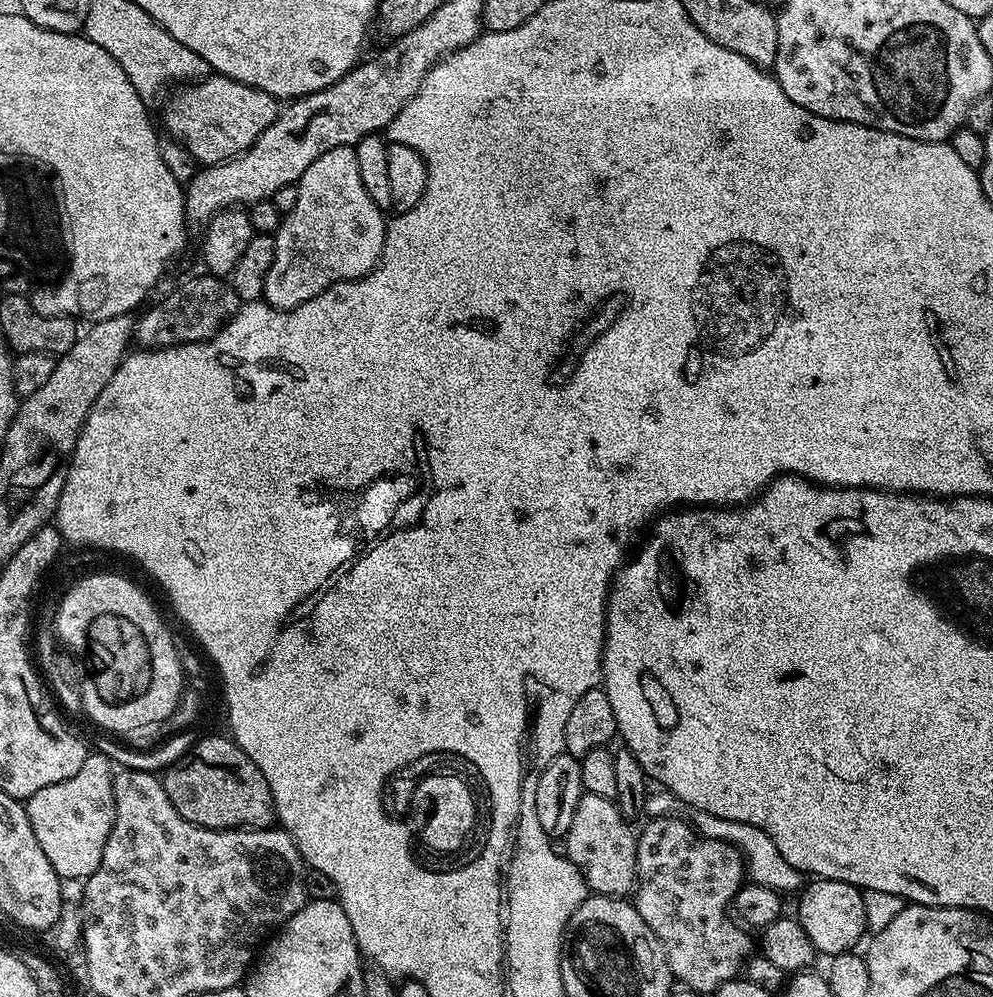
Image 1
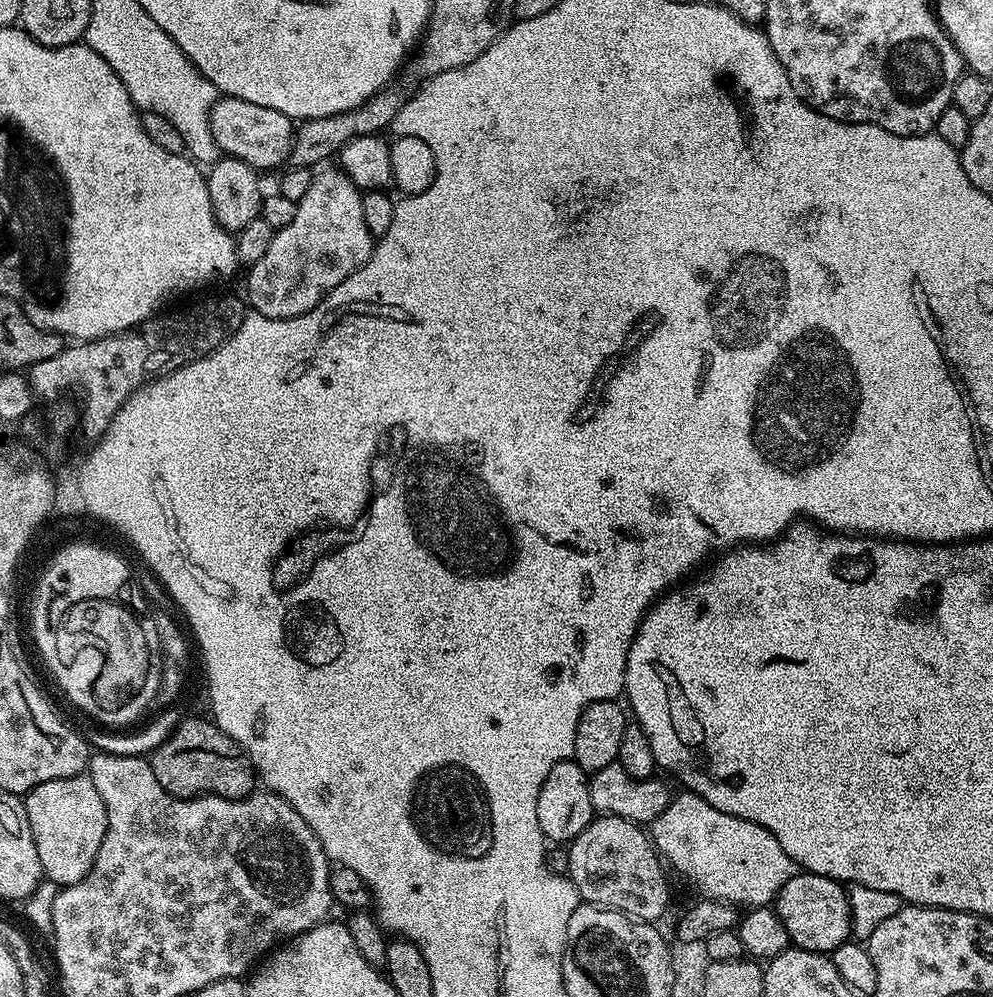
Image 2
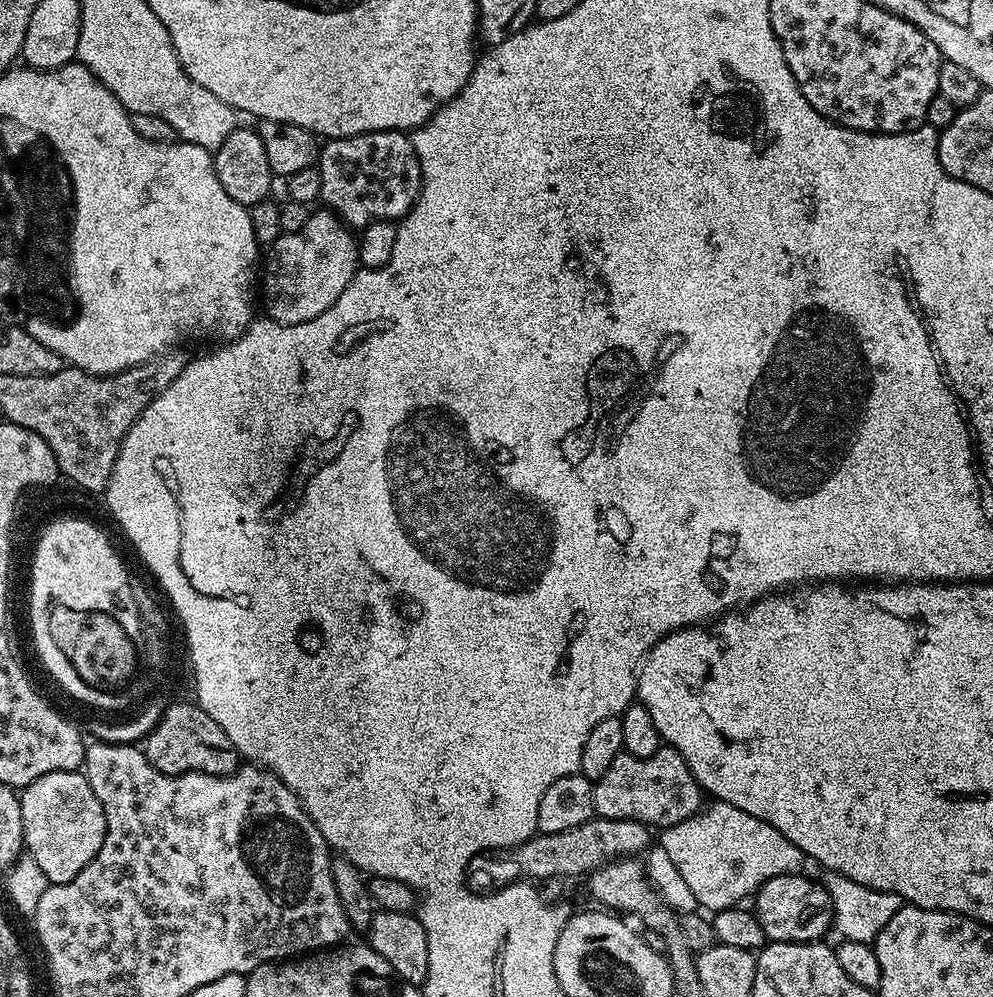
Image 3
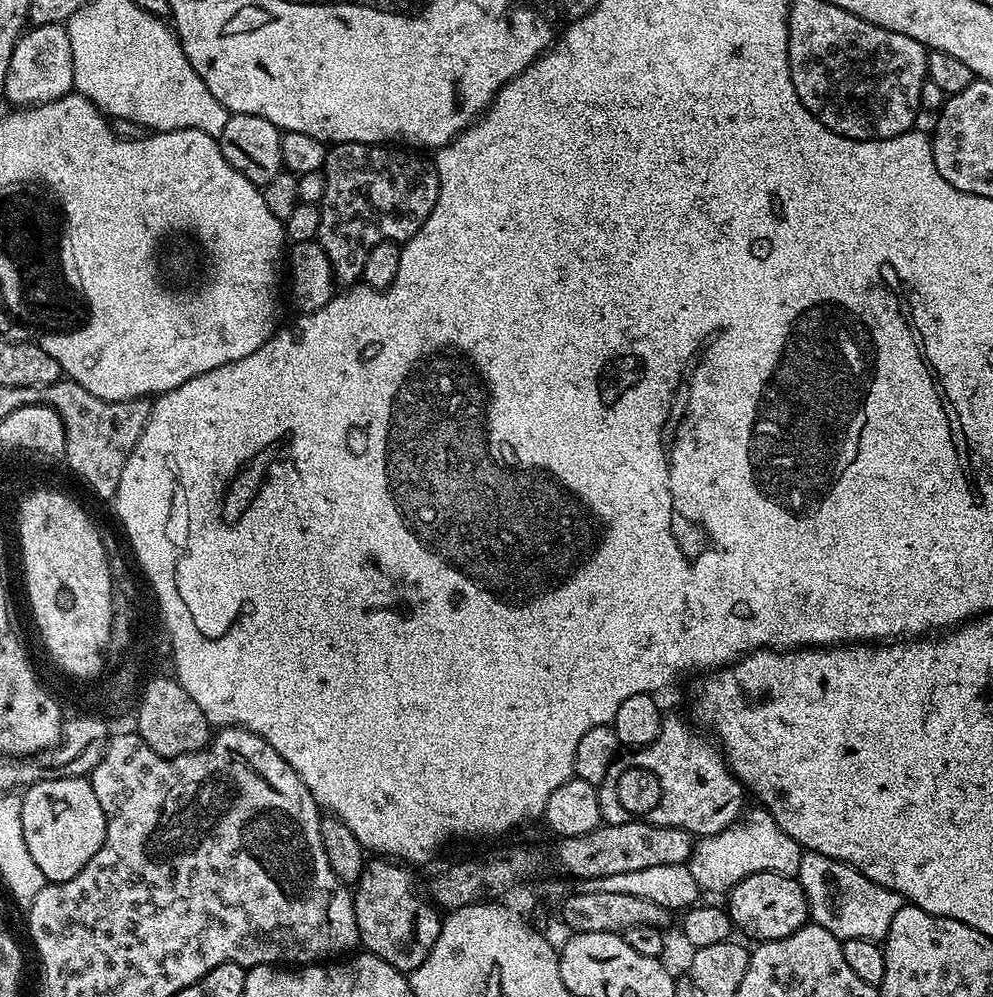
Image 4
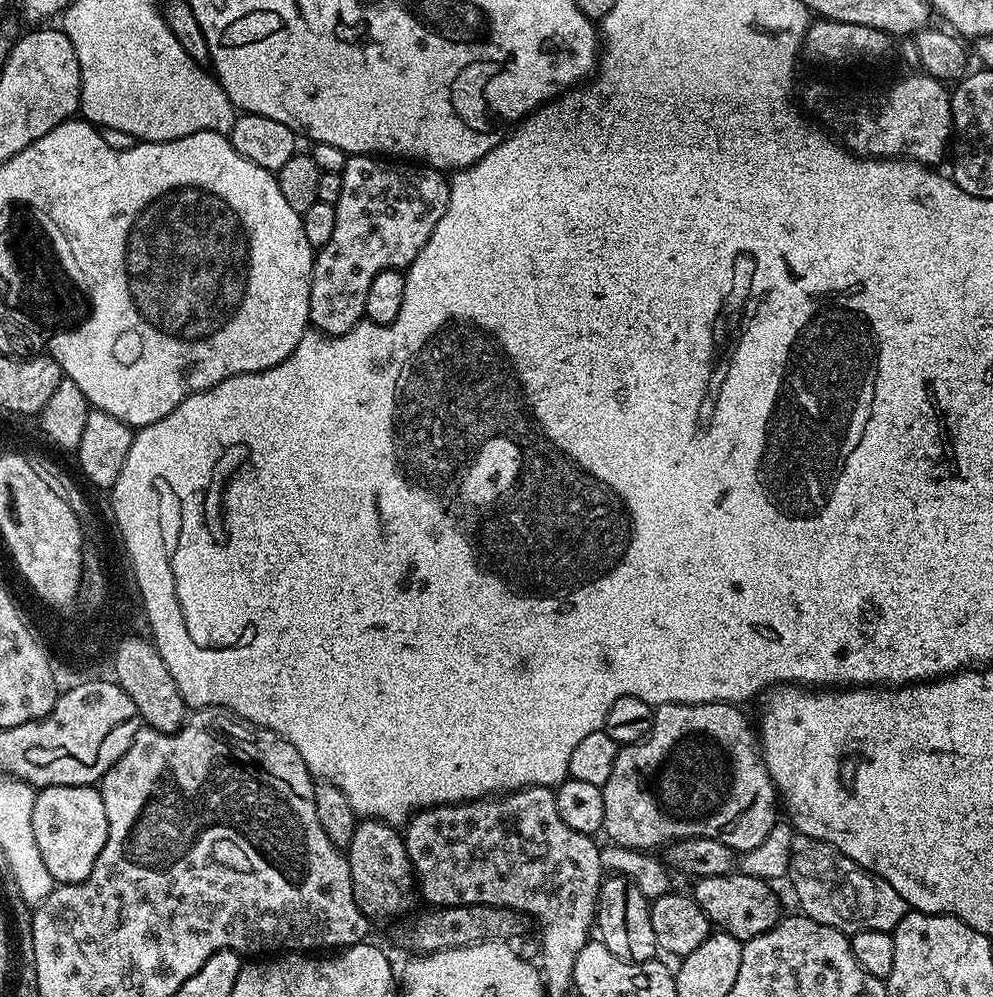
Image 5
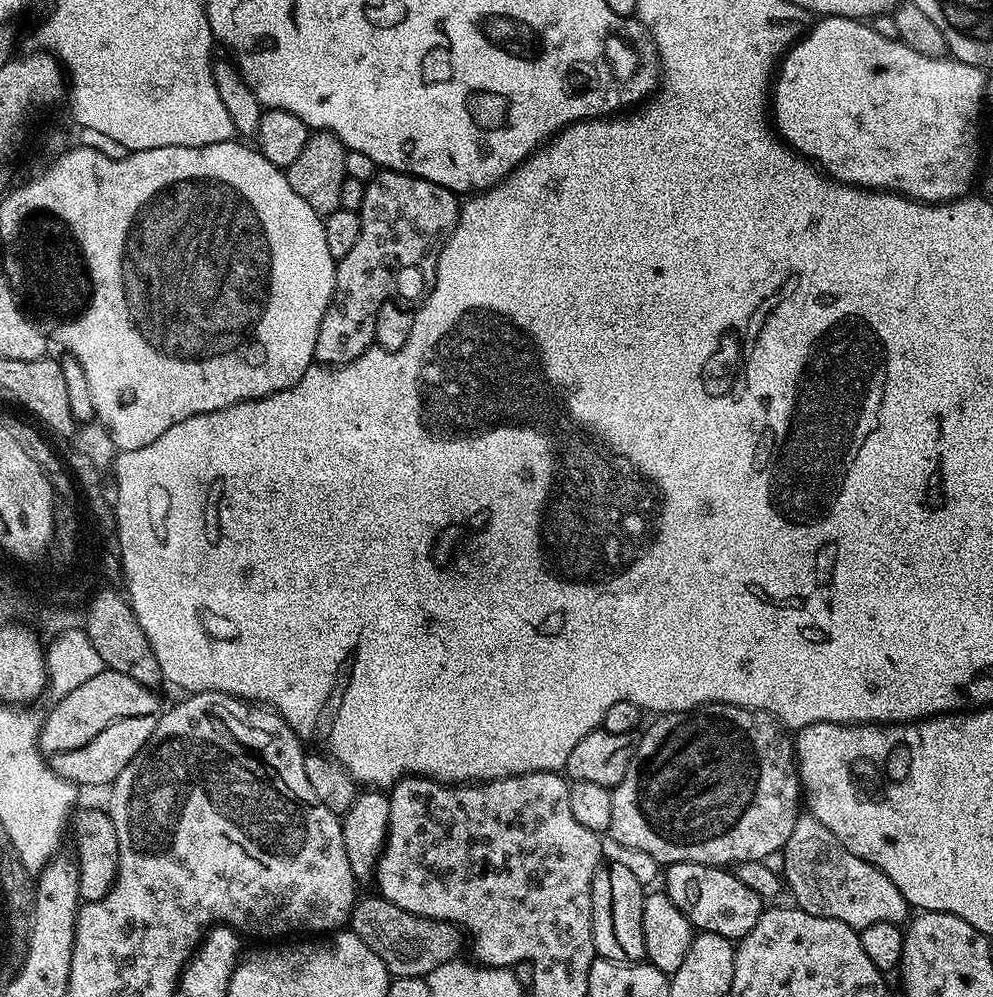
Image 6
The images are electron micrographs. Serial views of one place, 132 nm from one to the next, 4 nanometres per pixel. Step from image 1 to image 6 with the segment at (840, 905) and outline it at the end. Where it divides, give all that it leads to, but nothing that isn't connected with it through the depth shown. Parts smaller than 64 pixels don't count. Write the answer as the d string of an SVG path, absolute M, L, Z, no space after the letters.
M669 864L662 876L662 888L668 893L674 906L678 906L682 914L686 914L693 929L722 934L722 938L733 942L739 942L746 934L750 934L750 930L754 930L766 907L765 901L754 894L754 890L750 890L746 882L738 879L735 871L715 864Z

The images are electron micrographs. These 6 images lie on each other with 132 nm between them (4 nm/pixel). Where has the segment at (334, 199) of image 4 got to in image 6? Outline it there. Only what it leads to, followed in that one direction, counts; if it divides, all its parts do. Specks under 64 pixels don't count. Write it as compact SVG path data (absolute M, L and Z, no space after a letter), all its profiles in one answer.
M380 170L373 175L372 179L364 185L364 193L362 194L362 202L359 208L360 229L358 230L358 242L354 242L350 252L346 254L346 258L336 261L336 277L334 278L334 294L330 306L326 310L326 314L322 318L322 326L318 330L318 338L316 339L315 363L320 366L339 366L341 364L349 364L354 362L354 358L358 358L374 344L374 322L378 318L378 310L382 305L392 302L409 302L408 300L419 301L421 297L427 293L430 285L436 281L436 267L438 266L438 258L442 254L442 250L446 246L446 242L450 238L450 234L454 230L454 226L460 217L461 201L458 199L457 193L451 192L446 186L438 186L438 182L430 182L426 178L418 178L411 176L409 172L393 172L391 170Z

